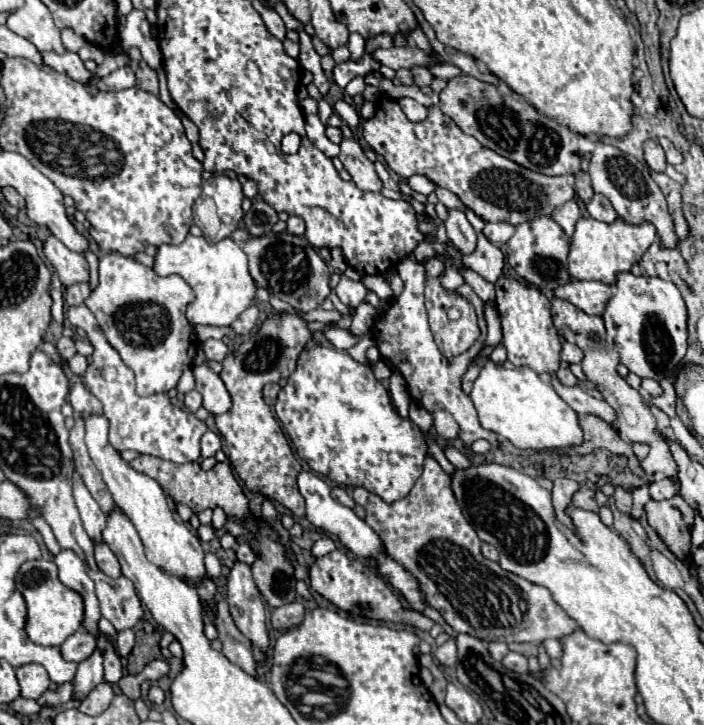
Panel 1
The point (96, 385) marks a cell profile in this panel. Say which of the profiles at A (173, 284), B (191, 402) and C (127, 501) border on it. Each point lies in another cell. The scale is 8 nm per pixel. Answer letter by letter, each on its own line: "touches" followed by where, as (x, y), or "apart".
A: touches (119, 355)
B: touches (187, 409)
C: touches (107, 434)

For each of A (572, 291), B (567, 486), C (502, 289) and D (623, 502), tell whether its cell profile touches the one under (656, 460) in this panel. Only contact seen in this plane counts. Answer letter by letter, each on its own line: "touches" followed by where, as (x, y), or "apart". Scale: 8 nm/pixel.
A: touches (577, 306)
B: apart
C: touches (552, 318)
D: apart

